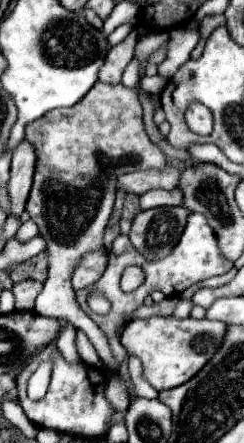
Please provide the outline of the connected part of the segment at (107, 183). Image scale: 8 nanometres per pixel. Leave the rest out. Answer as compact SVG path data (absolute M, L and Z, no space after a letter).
M96 82L78 106L50 110L42 118L26 124L26 140L36 152L36 172L26 210L46 240L48 280L36 298L34 310L48 318L68 320L94 344L102 362L118 374L108 338L76 302L70 278L80 258L104 248L104 230L112 214L116 178L134 170L166 170L168 158L150 140L142 124L142 106L136 90L122 84Z

